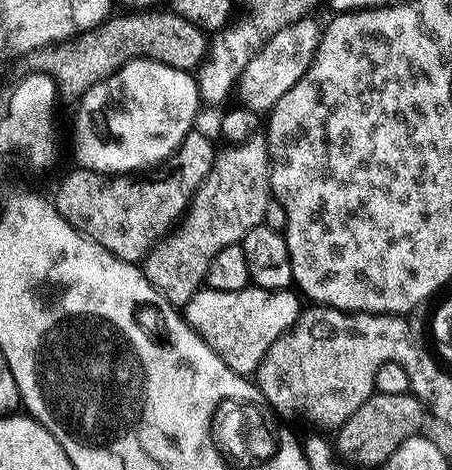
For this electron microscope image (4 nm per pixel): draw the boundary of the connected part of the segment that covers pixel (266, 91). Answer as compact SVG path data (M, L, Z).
M312 16L300 18L297 22L291 22L288 26L274 32L268 43L257 50L250 64L246 64L238 83L239 101L249 110L271 111L275 102L282 96L286 96L286 92L290 92L290 88L298 84L306 68L310 68L320 43L321 33L321 23L316 23Z

